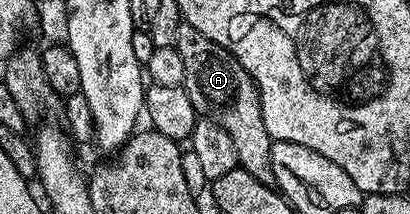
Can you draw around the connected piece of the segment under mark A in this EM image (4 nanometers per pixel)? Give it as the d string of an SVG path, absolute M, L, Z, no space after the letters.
M180 25L175 47L186 64L183 88L190 96L190 104L194 104L197 115L211 118L226 128L226 132L230 132L230 140L234 140L234 152L238 152L239 169L250 172L250 176L259 182L271 183L270 148L273 141L266 132L266 124L262 124L260 89L256 81L244 71L242 64L238 64L229 50L214 44L192 26Z

